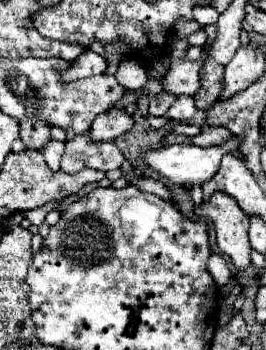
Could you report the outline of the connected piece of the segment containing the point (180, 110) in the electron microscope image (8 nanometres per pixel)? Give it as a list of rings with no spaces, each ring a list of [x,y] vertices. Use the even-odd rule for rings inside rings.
[[[180,95],[180,97],[176,97],[174,105],[168,109],[168,119],[172,119],[172,121],[188,121],[194,113],[196,113],[194,97]]]

